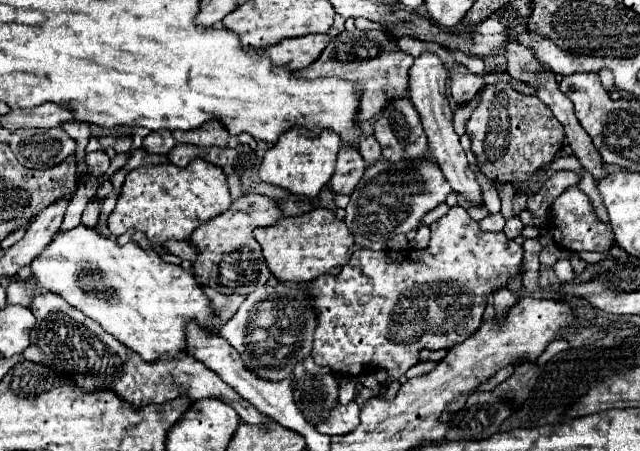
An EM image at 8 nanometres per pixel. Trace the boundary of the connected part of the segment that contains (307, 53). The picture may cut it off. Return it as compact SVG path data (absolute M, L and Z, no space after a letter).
M318 33L318 35L304 35L296 39L284 39L278 45L266 47L268 57L274 65L286 65L294 71L308 67L312 61L316 61L322 53L322 49L328 45L330 35Z

